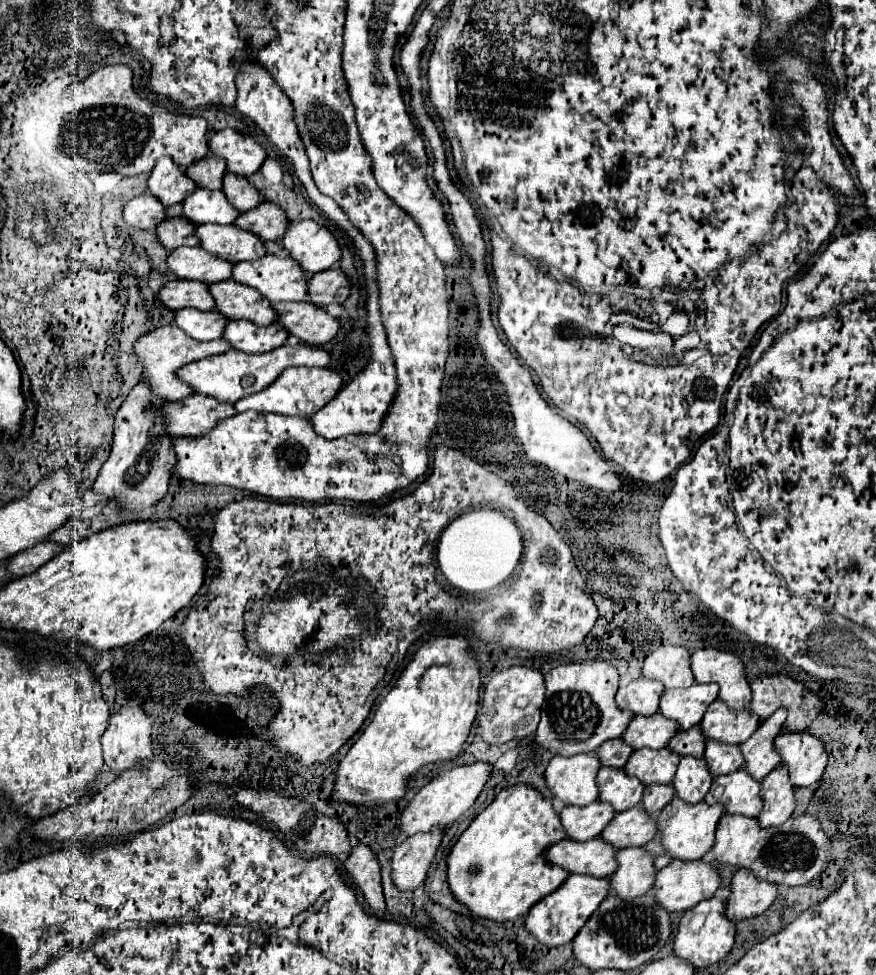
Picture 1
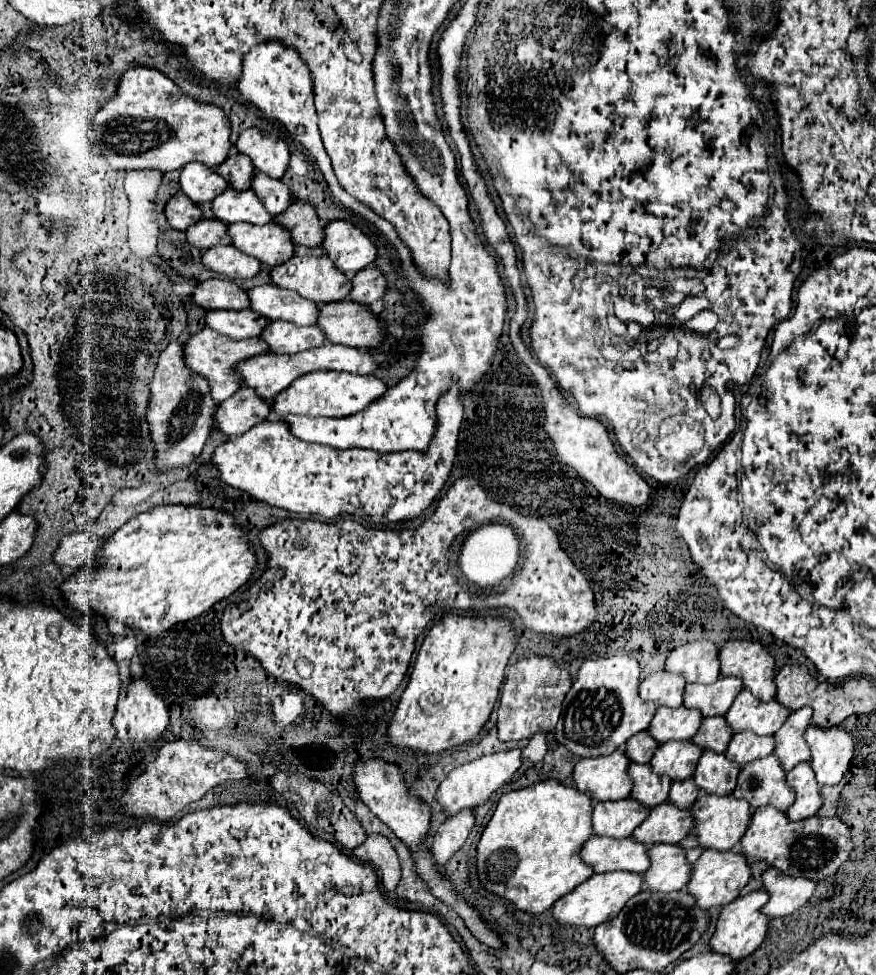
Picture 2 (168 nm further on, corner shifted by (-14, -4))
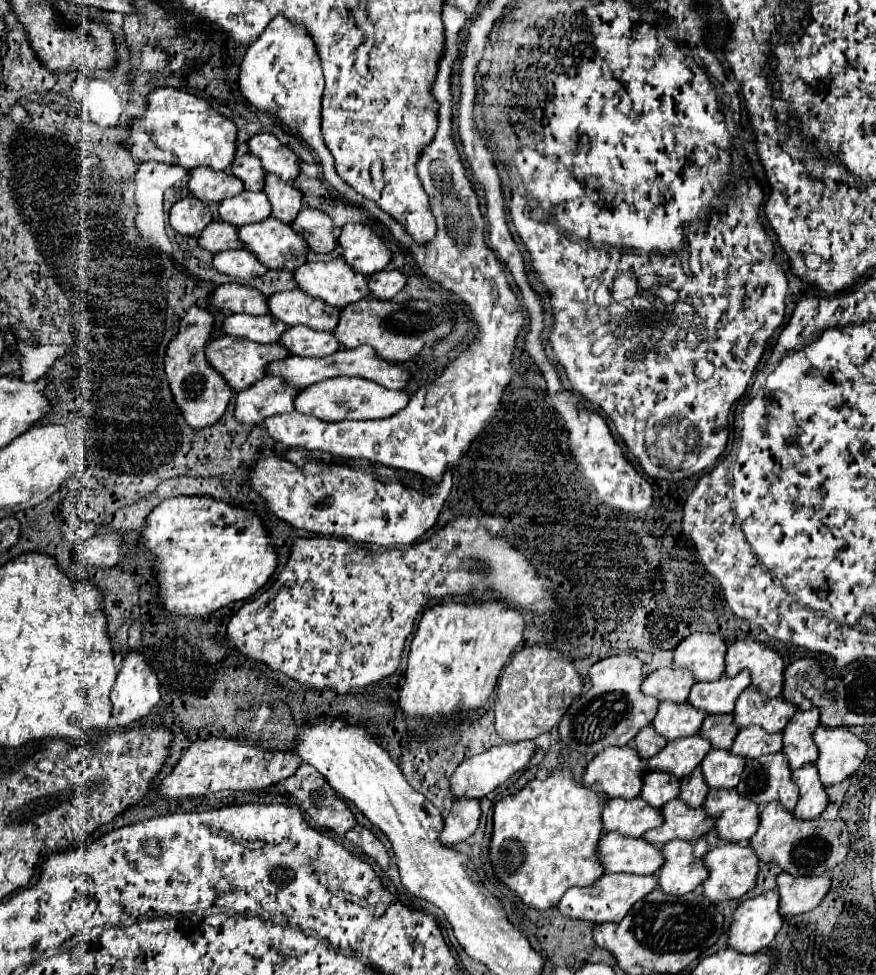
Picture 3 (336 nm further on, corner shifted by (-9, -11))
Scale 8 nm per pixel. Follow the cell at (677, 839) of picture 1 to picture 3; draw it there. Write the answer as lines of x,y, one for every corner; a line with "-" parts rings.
711,789
703,809
715,819
715,833
725,843
745,843
757,831
759,807
745,801
735,789

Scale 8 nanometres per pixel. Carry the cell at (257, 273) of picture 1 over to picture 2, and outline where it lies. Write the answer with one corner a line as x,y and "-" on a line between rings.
294,256
286,264
276,266
272,270
270,278
272,278
274,286
282,286
282,288
294,290
302,298
312,300
312,302
316,302
320,306
344,300
350,294
350,290
352,290
352,280
344,272
340,272
328,256
318,256
318,258
316,256

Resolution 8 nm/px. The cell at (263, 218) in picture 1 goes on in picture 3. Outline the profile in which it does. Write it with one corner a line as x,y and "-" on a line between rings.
303,207
295,217
295,221
291,223
291,227
305,239
307,247
313,253
329,253
337,247
335,227
331,219
317,209

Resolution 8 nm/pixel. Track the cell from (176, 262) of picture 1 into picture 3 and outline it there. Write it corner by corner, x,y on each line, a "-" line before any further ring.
235,249
235,251
221,251
213,257
213,267
223,273
229,275
241,283
249,283
255,277
265,275
265,265
261,265
251,253
245,253
243,249

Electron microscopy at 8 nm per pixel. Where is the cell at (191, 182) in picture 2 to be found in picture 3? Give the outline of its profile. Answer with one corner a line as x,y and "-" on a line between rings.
195,167
189,171
187,189
189,189
189,195
199,201
219,203
225,197
233,197
241,193
243,185
229,171
213,171
205,167

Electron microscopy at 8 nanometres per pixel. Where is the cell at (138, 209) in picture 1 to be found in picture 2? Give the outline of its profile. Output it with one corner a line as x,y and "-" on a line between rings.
178,192
168,204
166,204
166,220
174,230
186,230
190,224
198,222
202,218
202,208
196,202
190,202
186,194

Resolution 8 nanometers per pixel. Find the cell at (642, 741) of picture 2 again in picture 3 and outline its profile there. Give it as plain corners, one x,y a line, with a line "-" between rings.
647,725
645,729
641,729
637,733
637,737
633,739
633,747
637,749
637,753
641,755
641,759
651,759
667,741
655,733
655,729
651,725

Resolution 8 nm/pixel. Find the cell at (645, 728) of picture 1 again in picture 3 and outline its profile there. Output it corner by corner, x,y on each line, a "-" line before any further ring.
665,701
659,705
659,711
651,725
661,737
665,737
667,741
675,741
697,735
705,715
707,715
705,711
693,709
689,703

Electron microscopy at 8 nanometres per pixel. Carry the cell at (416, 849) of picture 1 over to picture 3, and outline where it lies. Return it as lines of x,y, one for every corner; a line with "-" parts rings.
455,801
449,817
445,819
445,827
441,831
441,843
451,847
467,837
471,837
479,823
479,801

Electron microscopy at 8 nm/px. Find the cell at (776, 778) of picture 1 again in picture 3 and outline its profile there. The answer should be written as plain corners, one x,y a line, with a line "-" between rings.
809,763
807,767
795,769
793,783
797,783
799,787
799,803
793,809
793,815
797,819
817,819
825,811
829,799
827,799
825,787
817,777
817,769
813,767
813,763

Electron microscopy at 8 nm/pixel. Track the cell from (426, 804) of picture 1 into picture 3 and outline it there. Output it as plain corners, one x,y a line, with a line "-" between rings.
521,741
521,743
505,743
465,759
451,777
451,795
455,799
483,799
485,795
495,791
501,783
505,783
509,777
513,777
519,769
523,769
529,763
533,751
535,751
533,741

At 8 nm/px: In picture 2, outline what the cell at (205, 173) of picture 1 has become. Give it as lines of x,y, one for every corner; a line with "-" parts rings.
240,152
230,154
226,158
226,162
222,162
216,170
218,170
218,174
222,174
230,182
230,186
234,190
246,190
246,188
250,188
252,174
256,172
252,162
250,162
250,158
246,154
240,154

